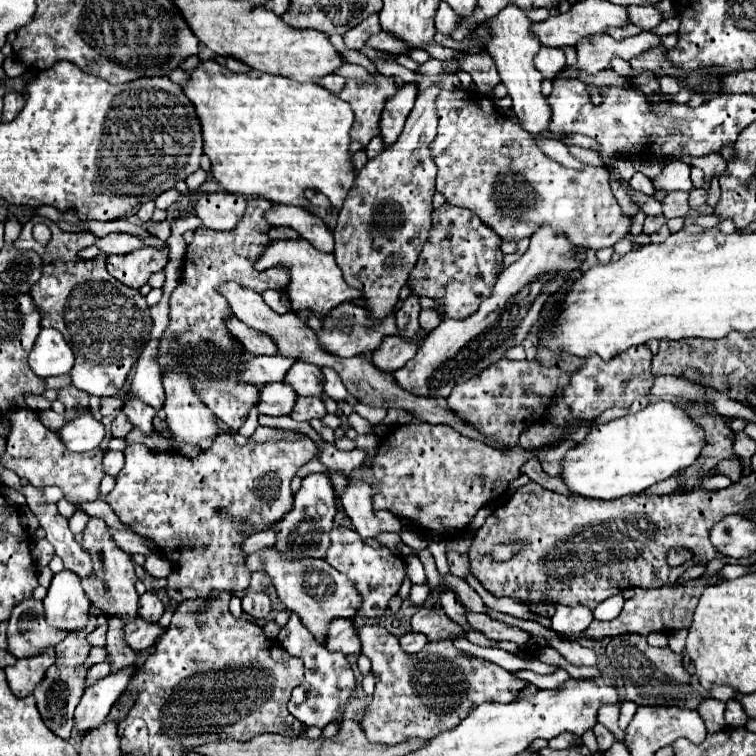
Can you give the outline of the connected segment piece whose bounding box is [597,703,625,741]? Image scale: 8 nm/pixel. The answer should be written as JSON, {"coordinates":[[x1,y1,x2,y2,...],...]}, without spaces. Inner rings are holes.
{"coordinates":[[620,703,602,705,597,715,597,721,603,724,616,737,617,741,622,741,625,735,618,726,620,707]]}

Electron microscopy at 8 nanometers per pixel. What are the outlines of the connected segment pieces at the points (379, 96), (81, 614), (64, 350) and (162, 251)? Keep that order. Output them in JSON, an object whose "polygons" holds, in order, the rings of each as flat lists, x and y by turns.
{"polygons":[[[378,77,378,79,368,79,364,83,360,81,346,81,346,87,342,89,340,93,340,99,348,101,350,107,354,109,354,115,356,115,356,121,354,121,354,127,350,131,350,137,352,137,352,145,350,147,352,151,358,151,358,149,364,149,364,145,368,145,368,141,378,135,380,131,380,115,382,115,382,109,384,109,384,101,388,97,392,97,392,93,396,93,396,83,392,77]],[[70,569,54,575,48,595,44,599,44,617,58,629,76,631,88,621,90,599,82,589,82,579]],[[48,327,40,331,36,345,30,351,28,365,38,377,68,375,74,365,74,353,64,341,62,333]],[[168,245,162,247,142,247,126,255,108,255,106,267,108,273,112,273,118,281,122,281,128,287,140,289,148,277,168,263]]]}

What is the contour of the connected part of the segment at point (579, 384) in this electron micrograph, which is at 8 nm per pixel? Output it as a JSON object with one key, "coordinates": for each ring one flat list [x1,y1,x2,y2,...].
{"coordinates":[[646,345,630,347,610,361,596,355,584,357,584,365,570,375,570,383,564,387,564,401,574,419,592,421,610,407,630,407,638,395,648,395,654,375,650,371,652,353]]}

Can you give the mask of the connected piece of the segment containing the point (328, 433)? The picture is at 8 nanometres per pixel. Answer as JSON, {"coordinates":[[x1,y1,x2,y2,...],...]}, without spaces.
{"coordinates":[[312,419,312,421,310,421,310,425,312,425,320,435,322,435,322,439,324,439,324,441,334,443,334,439,336,439,336,437,334,437,334,431,332,431,330,427,326,427,320,419]]}

